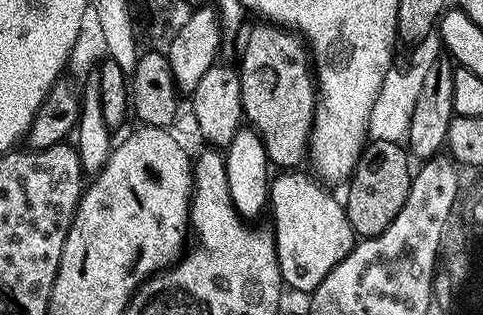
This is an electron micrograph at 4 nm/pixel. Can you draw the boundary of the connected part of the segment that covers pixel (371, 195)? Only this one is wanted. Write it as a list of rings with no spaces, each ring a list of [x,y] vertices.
[[[372,140],[363,150],[363,154],[361,154],[359,163],[355,167],[354,173],[351,175],[350,179],[348,180],[347,186],[347,199],[344,198],[343,204],[346,209],[347,219],[350,221],[351,228],[354,229],[356,236],[360,238],[371,238],[373,236],[380,235],[385,229],[389,227],[392,223],[393,219],[397,217],[397,213],[401,211],[401,207],[405,205],[405,200],[409,195],[409,189],[411,188],[411,180],[413,178],[413,167],[410,167],[409,161],[411,162],[410,154],[408,150],[396,140]]]

